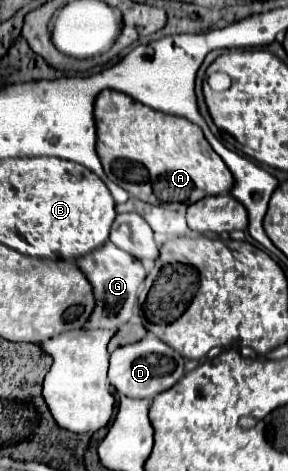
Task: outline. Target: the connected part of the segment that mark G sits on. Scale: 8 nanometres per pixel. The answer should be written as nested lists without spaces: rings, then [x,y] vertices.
[[[108,240],[106,244],[102,244],[102,248],[96,248],[94,252],[90,252],[86,256],[80,256],[76,260],[76,264],[84,272],[84,276],[90,280],[90,284],[94,288],[94,298],[96,298],[94,312],[92,312],[90,320],[86,320],[84,328],[116,330],[122,324],[126,324],[132,318],[132,310],[134,310],[134,304],[138,300],[140,284],[146,278],[142,262],[138,258],[134,258],[132,254],[120,250],[118,246],[114,246]]]

